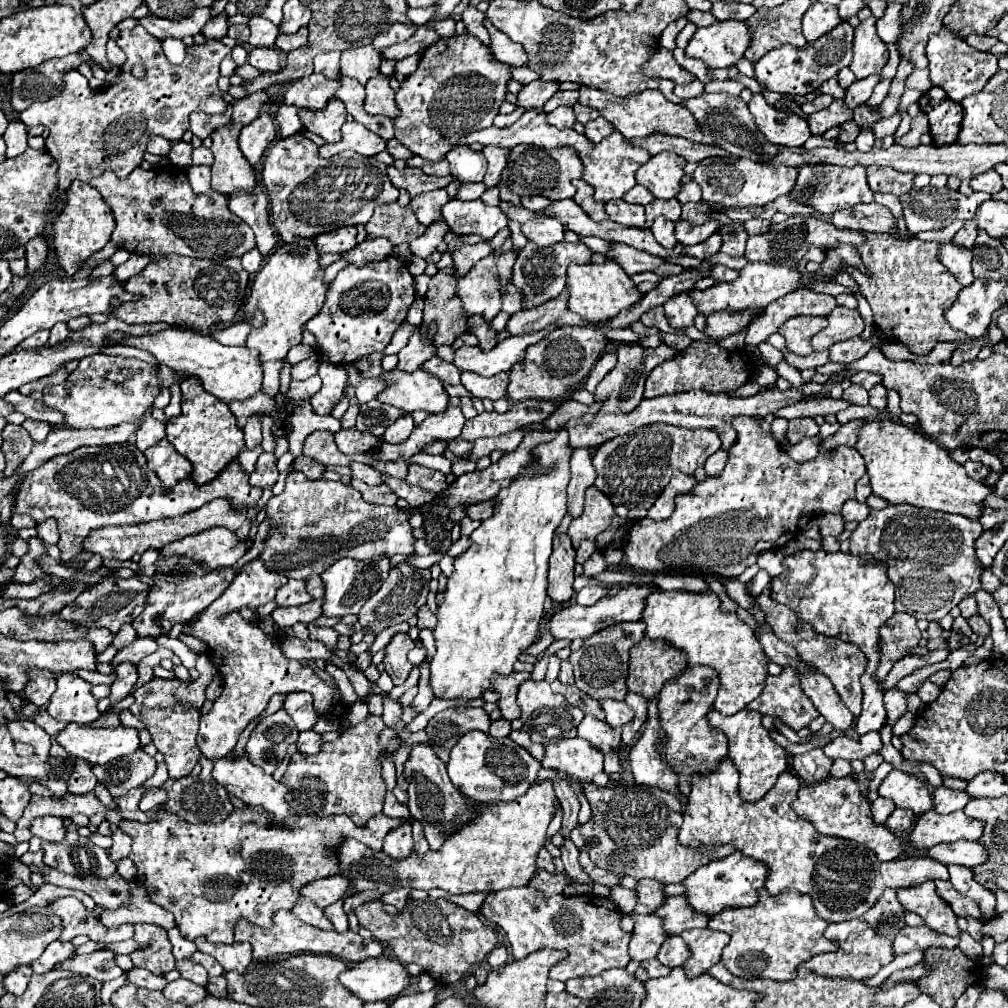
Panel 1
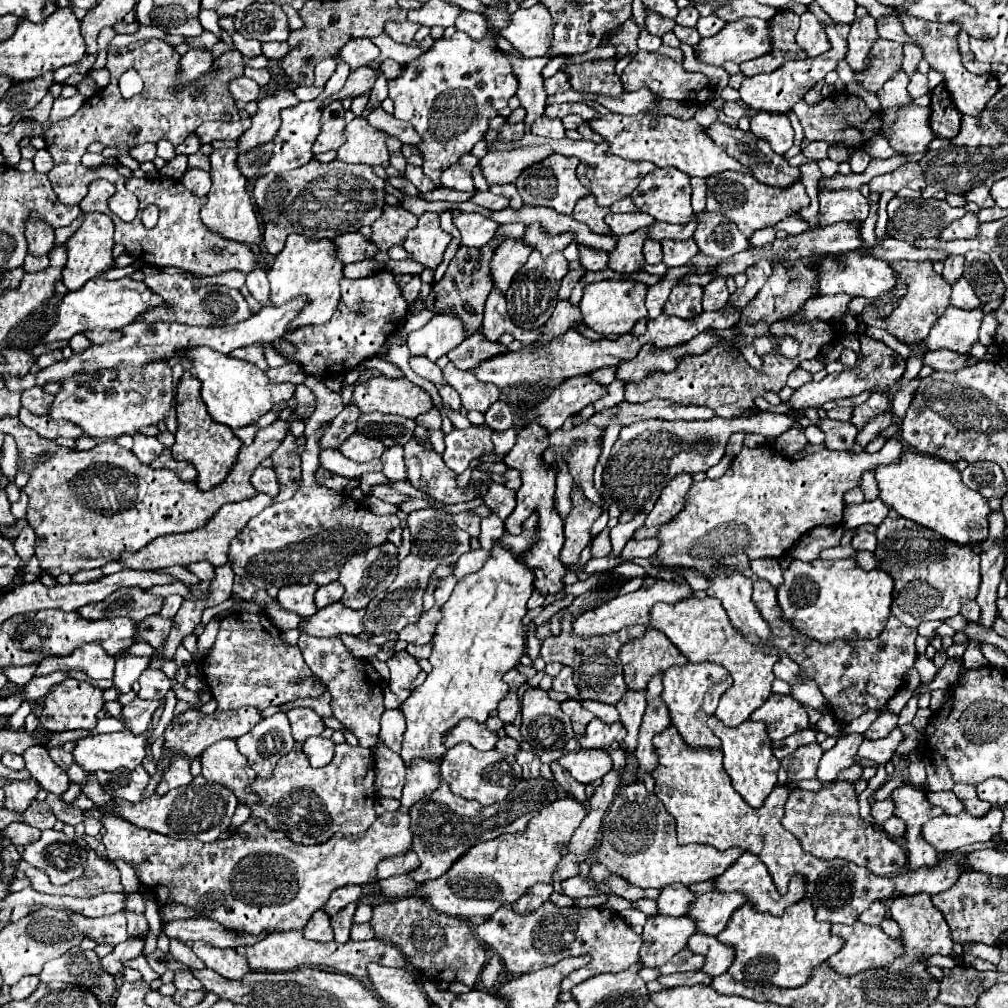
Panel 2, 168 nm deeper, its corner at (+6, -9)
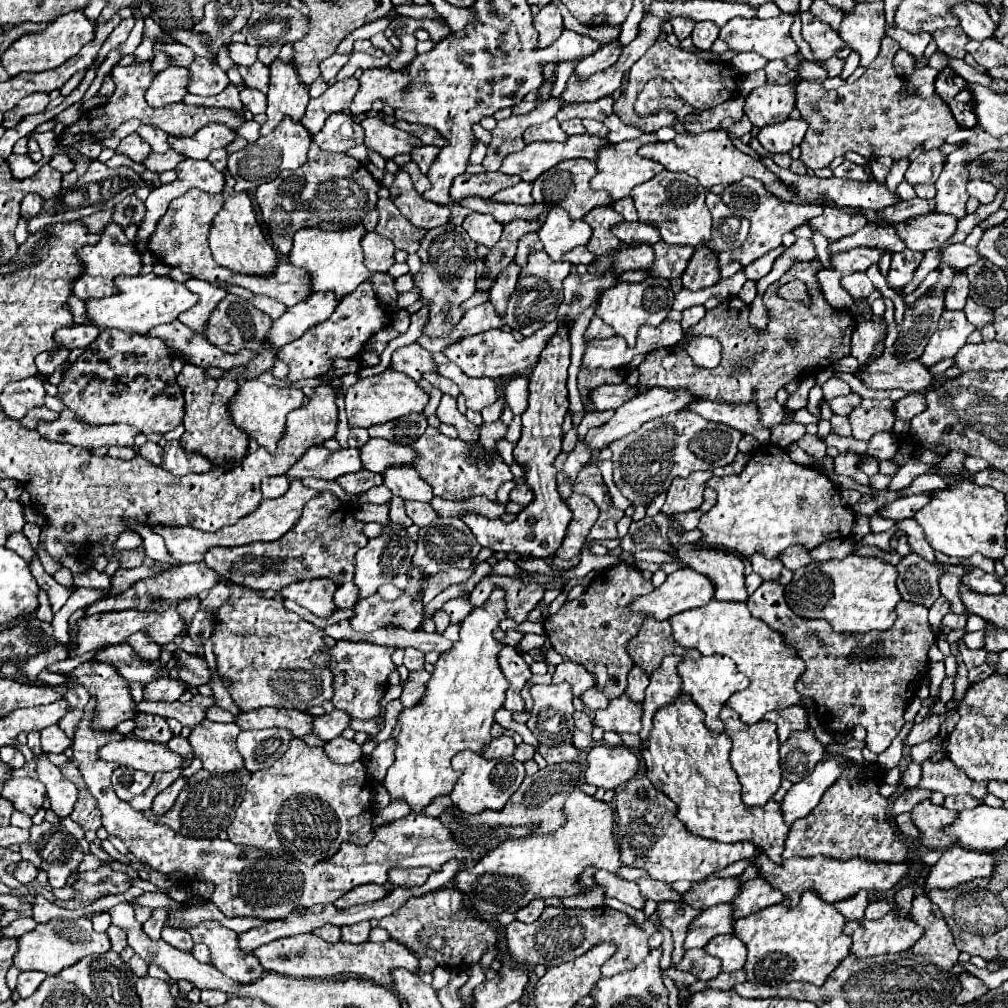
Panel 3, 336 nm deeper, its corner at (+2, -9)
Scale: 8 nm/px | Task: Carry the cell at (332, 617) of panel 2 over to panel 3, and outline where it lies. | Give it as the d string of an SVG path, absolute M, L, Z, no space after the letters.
M411 567L407 575L411 581L403 589L403 595L395 601L385 601L377 593L369 599L361 599L355 607L351 627L359 633L369 633L385 625L395 625L407 631L417 629L423 619L423 603L415 601L415 597L421 593L419 581L425 577L425 573L419 567Z

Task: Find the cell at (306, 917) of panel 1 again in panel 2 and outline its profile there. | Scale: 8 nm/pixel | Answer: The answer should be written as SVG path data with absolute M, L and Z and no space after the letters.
M323 909L315 911L313 917L307 921L305 929L303 929L305 939L313 939L313 941L331 941L333 939L333 931L329 925L329 915L325 915Z

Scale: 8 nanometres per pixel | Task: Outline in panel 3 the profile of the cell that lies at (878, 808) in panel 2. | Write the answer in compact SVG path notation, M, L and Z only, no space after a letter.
M905 789L901 795L897 795L893 799L891 813L899 815L899 813L905 813L905 811L911 811L917 803L921 803L929 797L931 797L931 791L927 791L927 789Z

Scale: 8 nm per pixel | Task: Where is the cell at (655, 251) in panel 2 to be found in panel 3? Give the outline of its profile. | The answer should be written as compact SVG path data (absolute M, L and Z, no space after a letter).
M645 245L619 249L615 253L615 257L613 257L611 263L613 263L613 269L617 273L645 269L645 267L649 267L649 263L653 263L653 249L651 247L645 247Z

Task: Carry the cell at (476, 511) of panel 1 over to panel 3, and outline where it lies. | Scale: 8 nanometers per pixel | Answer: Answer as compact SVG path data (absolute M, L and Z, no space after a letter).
M519 483L519 485L511 491L511 501L519 503L519 505L523 505L523 507L527 507L533 499L535 499L535 493L533 493L525 483Z

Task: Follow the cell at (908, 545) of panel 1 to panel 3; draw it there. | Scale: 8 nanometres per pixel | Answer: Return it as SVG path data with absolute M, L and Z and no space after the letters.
M973 569L971 573L967 573L963 577L963 583L977 593L993 593L995 595L995 593L1003 593L1003 589L1005 589L1005 585L999 581L997 575L985 573L981 569Z

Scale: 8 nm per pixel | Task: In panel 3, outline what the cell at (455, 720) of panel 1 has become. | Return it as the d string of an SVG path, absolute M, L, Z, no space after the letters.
M499 737L499 739L493 739L489 743L489 747L485 747L485 759L499 759L499 757L507 757L507 755L513 755L515 753L515 743L511 737Z

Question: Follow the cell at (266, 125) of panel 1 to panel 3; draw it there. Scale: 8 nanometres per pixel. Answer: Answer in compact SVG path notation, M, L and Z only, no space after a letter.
M275 59L271 65L271 81L269 81L269 93L267 93L267 123L261 127L261 135L269 135L277 127L277 123L283 117L297 117L305 113L309 91L307 85L301 83L295 65L291 61Z

